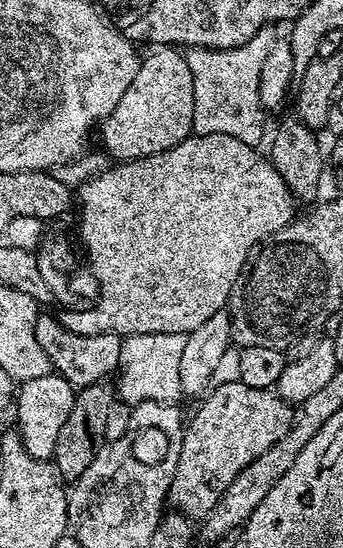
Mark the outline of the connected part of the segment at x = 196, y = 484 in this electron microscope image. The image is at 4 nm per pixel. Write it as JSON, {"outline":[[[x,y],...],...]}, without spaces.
{"outline":[[[241,382],[210,390],[201,401],[197,412],[190,419],[188,416],[184,424],[179,440],[179,461],[167,492],[168,506],[173,506],[170,508],[174,512],[190,521],[204,520],[227,485],[231,485],[255,457],[267,453],[267,449],[287,433],[294,413],[294,408],[284,403],[276,390],[251,389],[251,385]]]}

